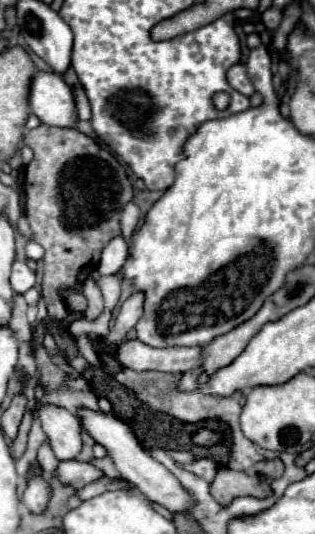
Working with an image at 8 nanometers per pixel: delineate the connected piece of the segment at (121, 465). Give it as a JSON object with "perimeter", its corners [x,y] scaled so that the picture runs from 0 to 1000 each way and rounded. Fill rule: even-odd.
{"perimeter":[[[248,764],[248,787],[254,787],[260,809],[273,809],[305,831],[337,839],[368,880],[381,884],[381,895],[419,903],[470,936],[502,940],[508,948],[533,951],[540,959],[578,959],[578,955],[603,951],[610,936],[603,936],[597,921],[571,910],[571,903],[514,869],[502,869],[495,861],[483,861],[470,854],[470,846],[444,835],[444,828],[432,824],[425,809],[413,805],[413,798],[400,790],[387,790],[356,772],[337,775],[317,768],[286,768],[286,764]]]}

